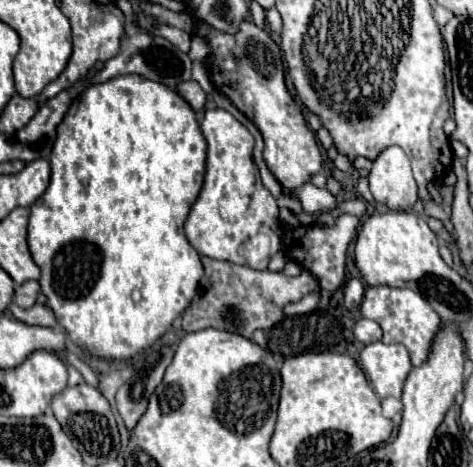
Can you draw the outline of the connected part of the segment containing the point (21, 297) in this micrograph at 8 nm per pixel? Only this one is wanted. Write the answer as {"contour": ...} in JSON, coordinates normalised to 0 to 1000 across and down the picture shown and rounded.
{"contour":[[[53,602],[53,606],[44,606],[44,610],[32,615],[27,645],[40,657],[57,662],[57,657],[66,657],[78,645],[78,632],[82,632],[82,606],[78,602]]]}

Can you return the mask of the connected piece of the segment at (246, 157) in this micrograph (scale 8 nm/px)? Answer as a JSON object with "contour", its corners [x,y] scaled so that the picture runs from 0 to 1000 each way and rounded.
{"contour":[[[476,233],[438,238],[425,285],[438,302],[433,388],[395,460],[391,503],[421,546],[564,576],[569,555],[594,537],[594,482],[586,430],[552,392],[535,345],[535,289]]]}

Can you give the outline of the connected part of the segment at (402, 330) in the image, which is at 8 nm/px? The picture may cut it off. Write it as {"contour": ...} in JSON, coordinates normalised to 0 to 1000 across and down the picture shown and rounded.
{"contour":[[[818,610],[776,615],[776,623],[767,632],[767,649],[763,649],[763,675],[797,687],[805,696],[810,734],[856,739],[873,782],[890,782],[903,769],[915,717],[932,696],[928,675],[915,666],[915,657],[890,632],[882,632],[869,619],[839,619],[839,615],[818,615]]]}

